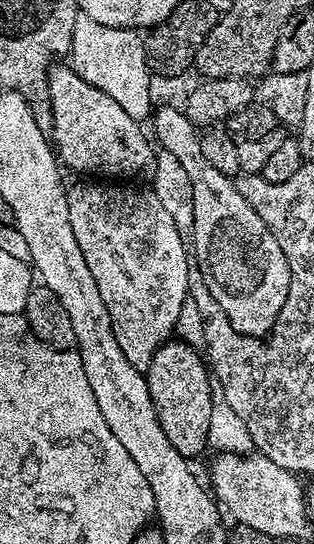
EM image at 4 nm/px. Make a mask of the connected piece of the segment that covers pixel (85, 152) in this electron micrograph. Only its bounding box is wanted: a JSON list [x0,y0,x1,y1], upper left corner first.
[48,65,156,180]

